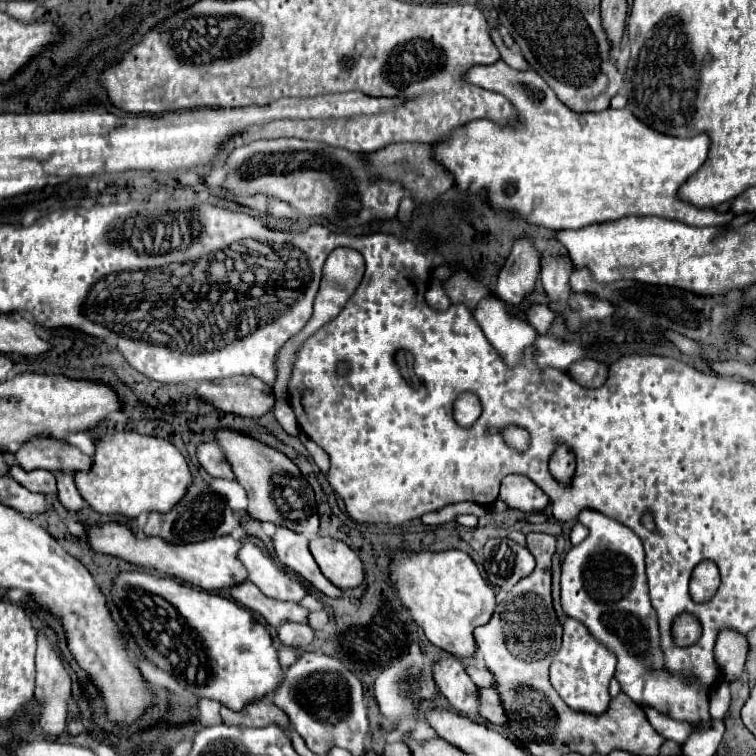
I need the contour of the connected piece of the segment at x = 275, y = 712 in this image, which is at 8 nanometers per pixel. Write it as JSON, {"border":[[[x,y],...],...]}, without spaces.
{"border":[[[265,695],[263,699],[245,705],[241,711],[233,711],[233,709],[227,709],[227,707],[221,707],[221,719],[227,725],[255,725],[255,727],[263,727],[263,725],[277,723],[285,731],[289,727],[289,717],[283,713],[283,709],[279,709],[273,703],[271,695]]]}

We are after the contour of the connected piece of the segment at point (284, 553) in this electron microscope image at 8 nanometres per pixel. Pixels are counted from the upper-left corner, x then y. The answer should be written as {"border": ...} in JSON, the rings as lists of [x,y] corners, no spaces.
{"border":[[[279,527],[277,535],[273,537],[273,545],[277,551],[277,557],[283,565],[299,573],[303,579],[307,579],[315,589],[319,589],[323,595],[331,599],[341,599],[343,591],[335,587],[317,567],[313,555],[309,553],[309,539],[297,533],[291,533],[289,529]]]}

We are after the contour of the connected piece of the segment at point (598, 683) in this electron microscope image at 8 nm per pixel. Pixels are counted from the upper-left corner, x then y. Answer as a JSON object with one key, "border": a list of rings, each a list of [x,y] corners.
{"border":[[[567,617],[563,623],[563,645],[551,663],[551,683],[561,699],[573,709],[589,715],[599,715],[607,709],[609,681],[613,677],[617,657],[601,641],[597,641],[583,623]]]}

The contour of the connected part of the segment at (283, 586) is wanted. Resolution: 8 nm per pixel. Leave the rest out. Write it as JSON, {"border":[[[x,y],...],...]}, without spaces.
{"border":[[[243,543],[239,553],[239,561],[247,569],[249,579],[267,595],[281,601],[299,601],[305,595],[303,585],[297,579],[291,579],[271,555],[263,553],[255,543]]]}

